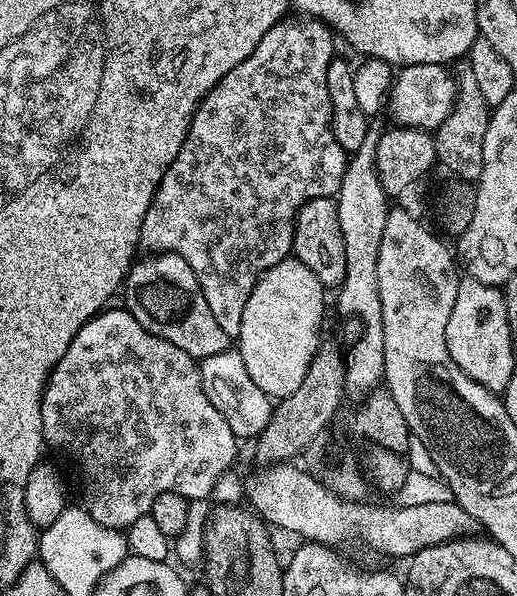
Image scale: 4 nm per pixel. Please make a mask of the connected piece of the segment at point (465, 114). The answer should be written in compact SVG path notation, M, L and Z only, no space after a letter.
M460 62L455 65L456 101L444 121L434 129L436 142L436 159L441 165L445 164L452 176L461 181L479 181L482 174L482 142L486 138L486 126L490 109L486 98L482 98L482 90L474 78L472 65Z

